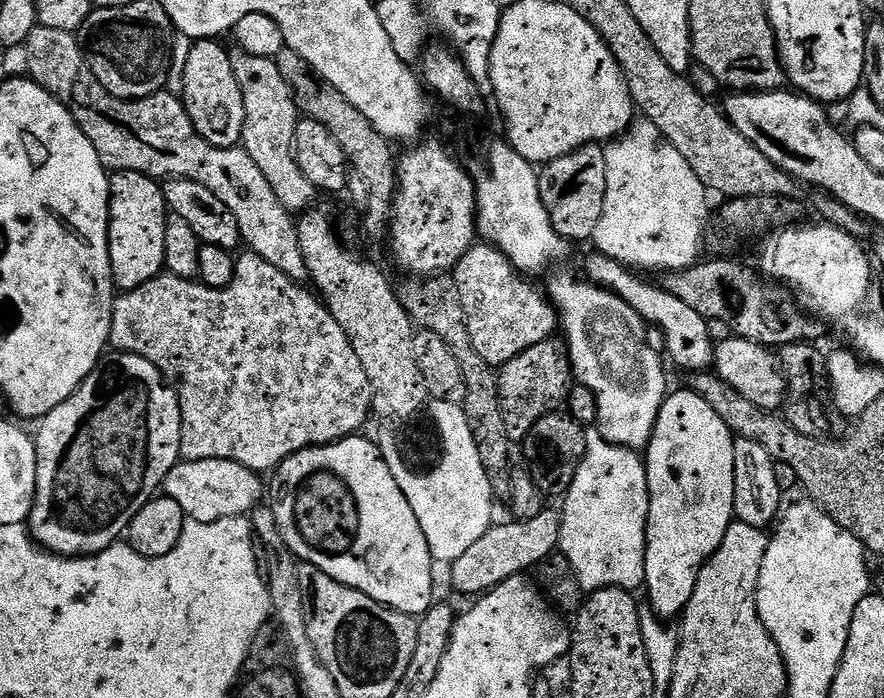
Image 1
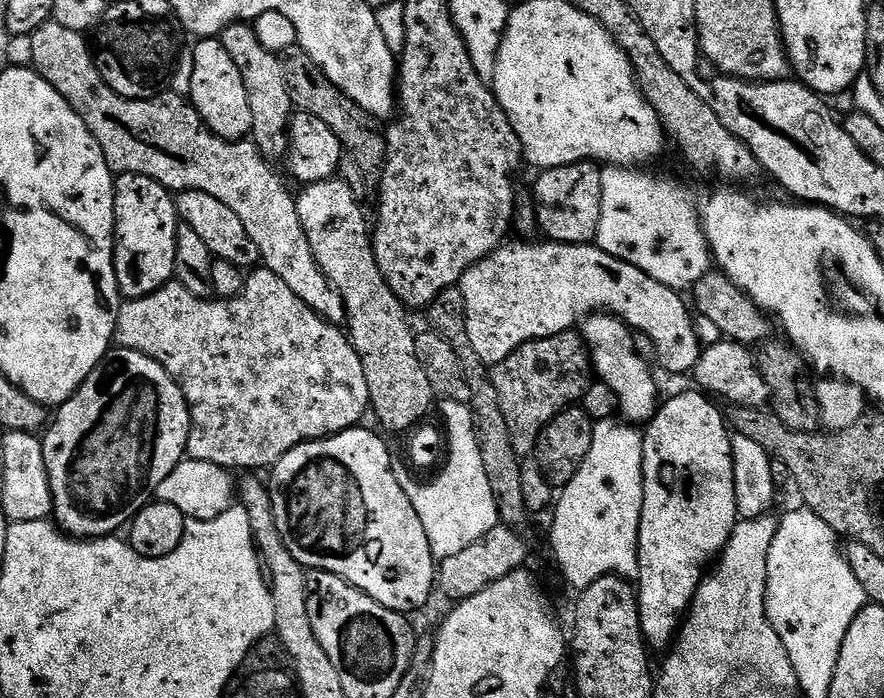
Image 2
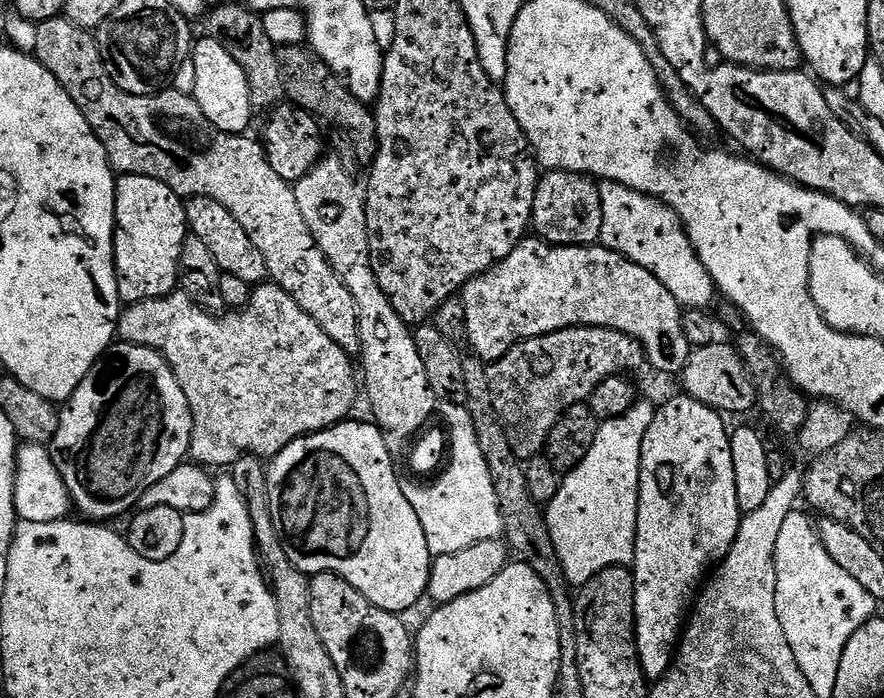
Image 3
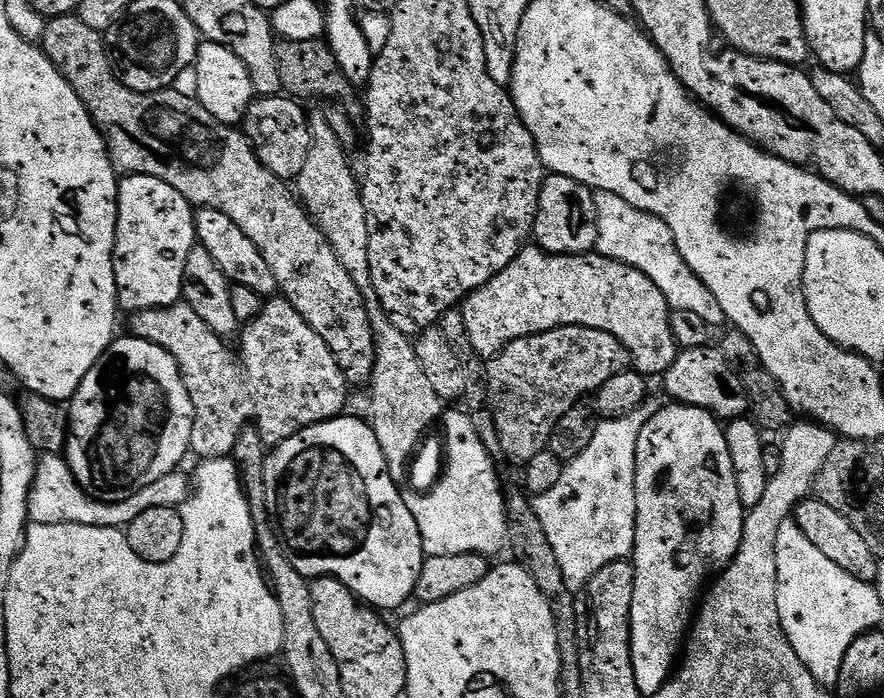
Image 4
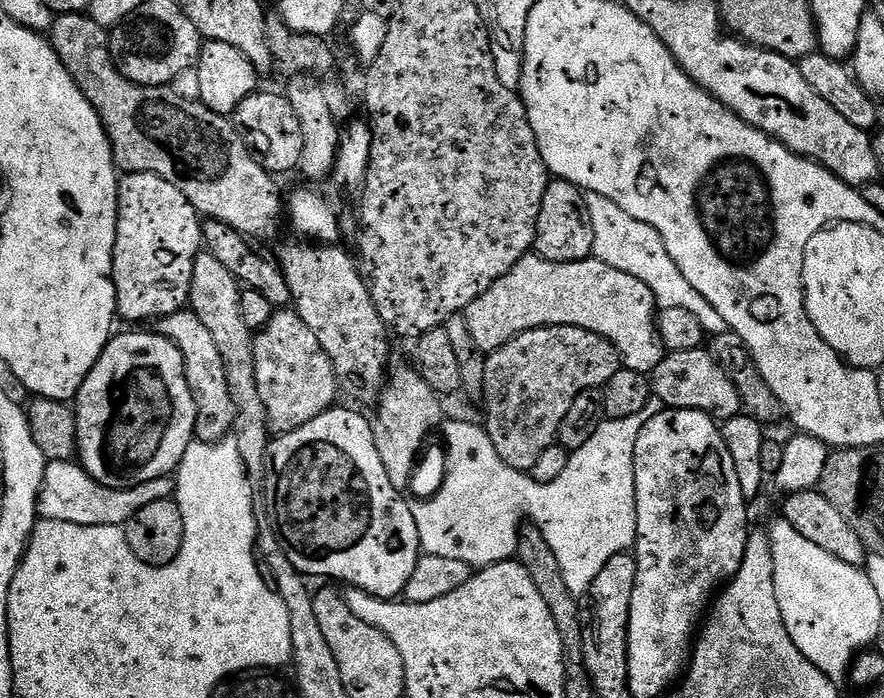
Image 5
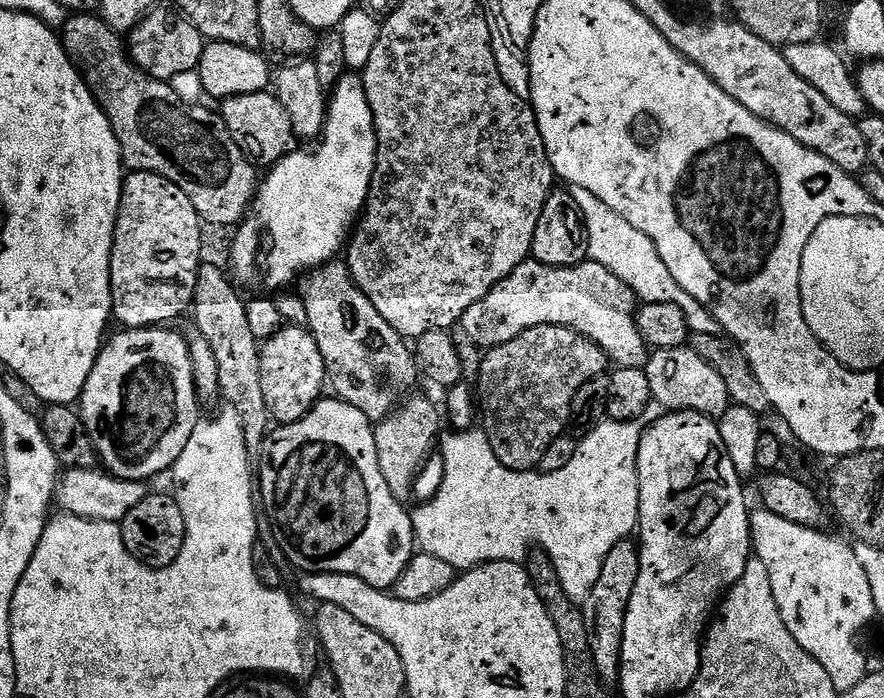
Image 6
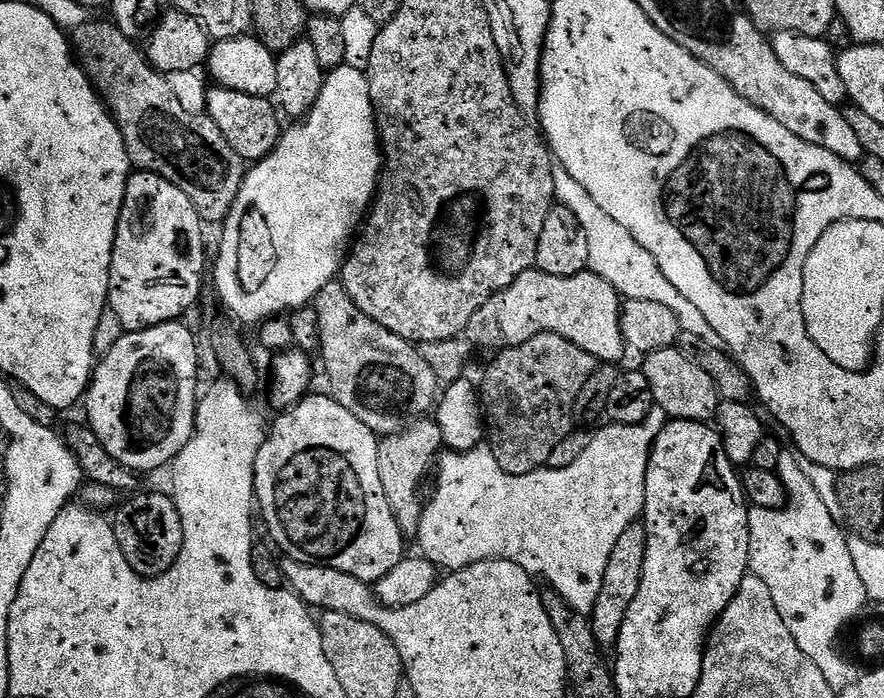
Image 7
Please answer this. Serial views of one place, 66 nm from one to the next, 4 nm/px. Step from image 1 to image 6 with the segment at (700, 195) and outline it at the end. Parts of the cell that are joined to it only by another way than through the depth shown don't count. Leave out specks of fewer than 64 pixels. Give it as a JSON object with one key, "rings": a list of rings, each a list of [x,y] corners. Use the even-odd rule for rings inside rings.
{"rings":[[[572,188],[571,194],[574,202],[578,202],[578,210],[582,210],[582,218],[588,231],[588,255],[591,263],[606,266],[610,274],[626,282],[626,286],[630,286],[630,290],[636,293],[637,301],[645,304],[670,302],[678,306],[678,310],[686,314],[689,329],[693,333],[710,334],[715,337],[721,335],[719,322],[706,310],[706,306],[690,298],[690,294],[686,294],[686,290],[682,290],[682,286],[674,282],[674,274],[666,270],[666,262],[662,262],[658,246],[654,246],[654,242],[650,242],[650,238],[642,234],[642,230],[634,230],[634,226],[630,226],[630,222],[626,222],[622,214],[614,214],[614,210],[610,210],[610,206],[602,202],[602,198],[594,198],[590,190]]]}

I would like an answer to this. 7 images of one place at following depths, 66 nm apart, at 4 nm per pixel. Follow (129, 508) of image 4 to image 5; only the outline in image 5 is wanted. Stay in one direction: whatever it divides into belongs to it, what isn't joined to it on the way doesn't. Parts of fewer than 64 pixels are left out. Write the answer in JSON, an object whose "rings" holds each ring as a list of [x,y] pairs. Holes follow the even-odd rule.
{"rings":[[[50,460],[44,470],[38,512],[45,520],[74,522],[78,526],[123,526],[130,518],[134,518],[134,514],[138,514],[138,510],[150,506],[150,502],[169,499],[173,495],[172,488],[174,492],[173,481],[168,476],[159,476],[133,488],[107,488],[94,482],[94,478],[90,478],[90,474],[86,474],[79,463]]]}

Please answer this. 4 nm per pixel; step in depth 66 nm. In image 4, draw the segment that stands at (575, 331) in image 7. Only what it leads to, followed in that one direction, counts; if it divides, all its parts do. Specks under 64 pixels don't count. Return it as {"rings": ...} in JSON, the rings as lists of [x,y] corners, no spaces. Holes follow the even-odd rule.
{"rings":[[[525,246],[522,251],[486,286],[471,292],[462,302],[466,322],[467,347],[470,346],[483,358],[497,356],[510,342],[534,334],[549,332],[566,326],[586,326],[594,330],[606,330],[614,334],[632,356],[632,368],[645,378],[659,377],[674,362],[682,351],[674,338],[672,329],[673,309],[669,308],[662,290],[642,274],[617,260],[599,254],[582,256],[551,256],[538,246]]]}

